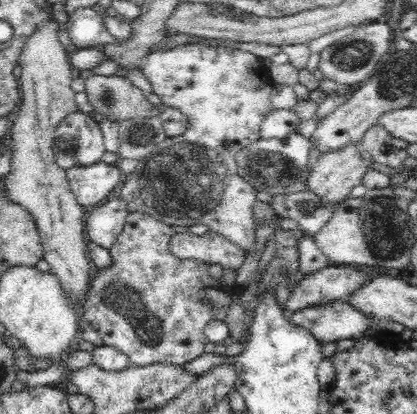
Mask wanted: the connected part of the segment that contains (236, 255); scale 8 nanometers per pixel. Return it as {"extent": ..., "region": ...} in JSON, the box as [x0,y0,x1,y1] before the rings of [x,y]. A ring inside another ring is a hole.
{"extent":[170,231,245,272],"region":[[[209,231],[203,235],[176,234],[170,245],[172,253],[180,259],[199,259],[208,265],[219,263],[225,271],[233,269],[237,272],[245,259],[245,254],[237,246]]]}

